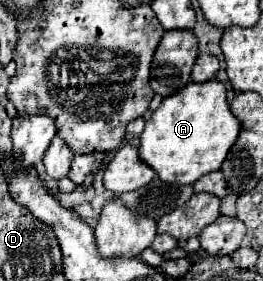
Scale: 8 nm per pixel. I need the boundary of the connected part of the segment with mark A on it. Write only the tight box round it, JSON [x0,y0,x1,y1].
[139,79,239,185]

